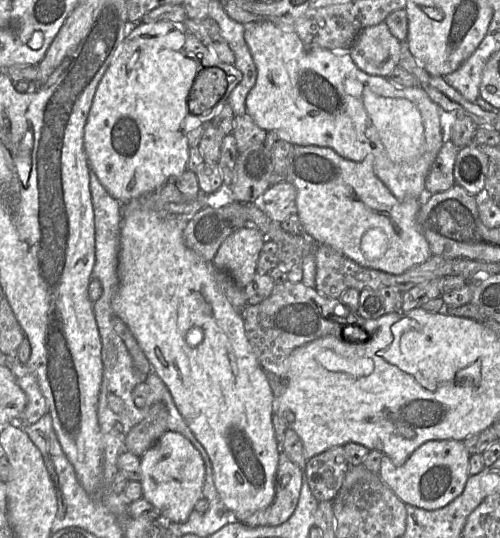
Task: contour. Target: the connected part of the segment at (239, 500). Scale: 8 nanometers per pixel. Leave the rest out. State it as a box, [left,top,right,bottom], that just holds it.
[111,199,279,522]

